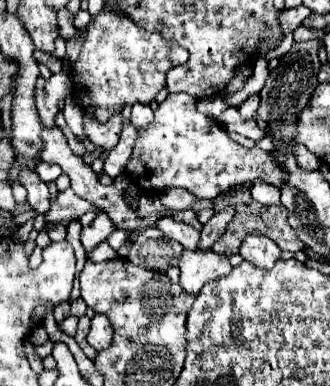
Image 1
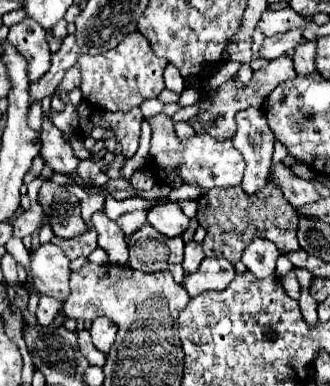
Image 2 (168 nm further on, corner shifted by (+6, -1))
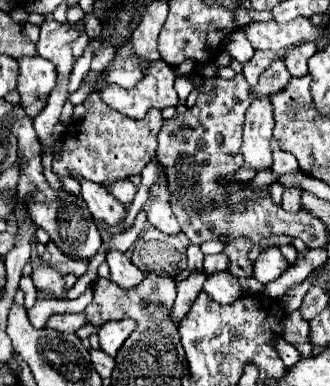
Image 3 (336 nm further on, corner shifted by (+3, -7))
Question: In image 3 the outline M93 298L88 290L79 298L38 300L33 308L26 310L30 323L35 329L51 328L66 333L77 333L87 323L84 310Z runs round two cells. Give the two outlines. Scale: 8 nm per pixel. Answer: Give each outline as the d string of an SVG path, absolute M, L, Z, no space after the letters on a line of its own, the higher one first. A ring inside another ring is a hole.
M88 290L81 294L79 298L73 299L56 299L56 300L38 300L33 308L26 310L30 323L35 329L46 328L49 318L57 314L84 313L85 308L89 306L93 298L93 291Z
M65 313L51 316L46 327L66 333L77 333L86 323L84 313Z

